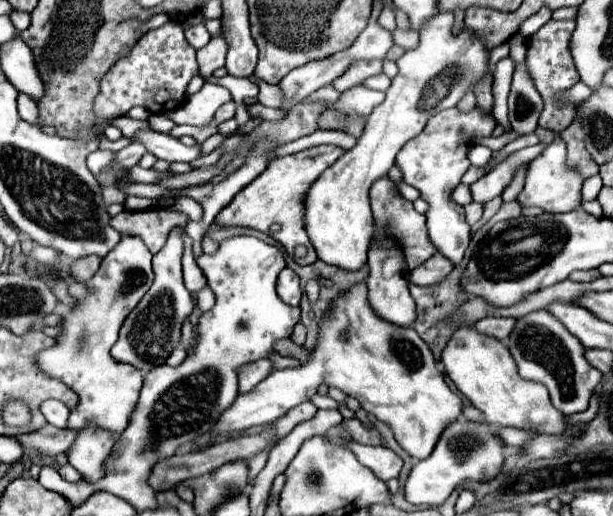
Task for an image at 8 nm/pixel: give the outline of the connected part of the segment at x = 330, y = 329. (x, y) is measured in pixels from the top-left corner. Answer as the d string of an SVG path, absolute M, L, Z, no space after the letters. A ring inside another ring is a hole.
M353 286L345 298L337 298L333 312L321 324L319 342L311 352L311 360L299 368L273 370L269 378L261 380L251 392L239 394L219 416L211 432L193 442L193 450L205 450L219 438L229 438L233 432L271 424L275 418L281 418L291 408L309 400L319 384L335 386L347 396L353 396L361 408L389 424L395 440L417 460L433 452L441 432L455 422L463 410L461 398L447 386L427 342L423 342L413 328L397 330L389 326L389 322L381 322L381 318L369 310L369 302L365 302L365 286ZM341 330L349 330L349 338L341 338Z

